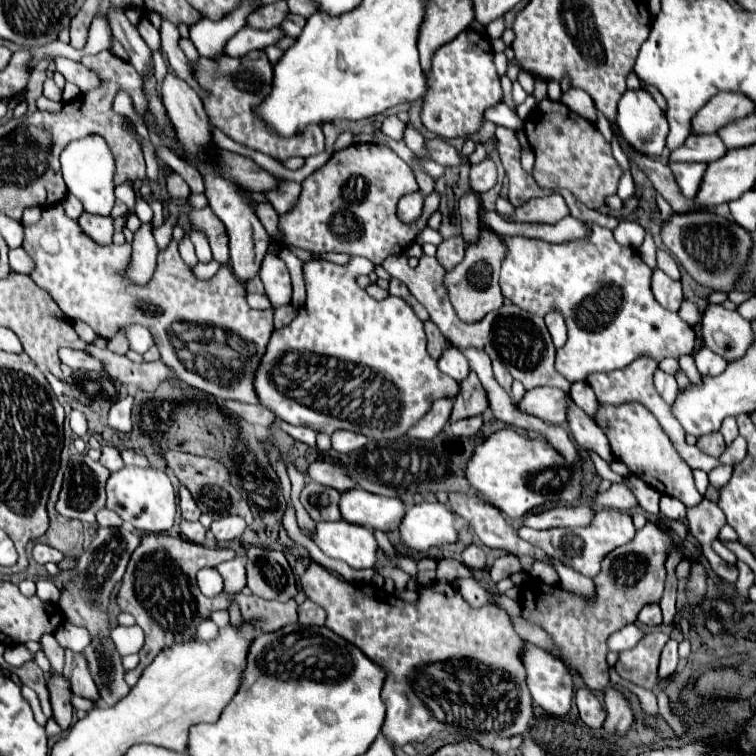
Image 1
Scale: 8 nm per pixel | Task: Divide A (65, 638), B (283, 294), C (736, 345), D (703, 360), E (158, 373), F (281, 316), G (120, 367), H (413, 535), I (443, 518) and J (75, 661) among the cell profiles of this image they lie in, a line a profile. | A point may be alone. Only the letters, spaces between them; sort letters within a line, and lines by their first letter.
A
B
C
D
E G
F
H I
J

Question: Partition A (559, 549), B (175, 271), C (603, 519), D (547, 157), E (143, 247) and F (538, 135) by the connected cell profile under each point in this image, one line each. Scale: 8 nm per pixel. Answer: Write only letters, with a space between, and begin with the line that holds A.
A C
B
D F
E

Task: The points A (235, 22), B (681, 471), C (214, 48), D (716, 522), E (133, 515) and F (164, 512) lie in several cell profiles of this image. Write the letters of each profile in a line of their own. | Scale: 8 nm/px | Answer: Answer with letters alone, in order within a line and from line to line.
A C
B
D
E F

